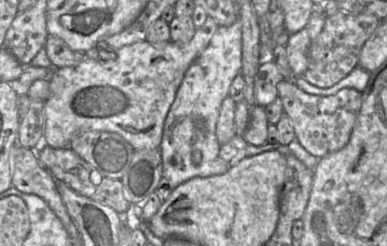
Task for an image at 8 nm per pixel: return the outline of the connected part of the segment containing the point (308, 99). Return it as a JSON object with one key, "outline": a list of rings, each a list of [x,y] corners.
{"outline":[[[291,80],[277,84],[278,97],[292,122],[295,138],[313,156],[325,157],[341,150],[350,140],[364,95],[354,88],[343,88],[330,96],[307,94]]]}

